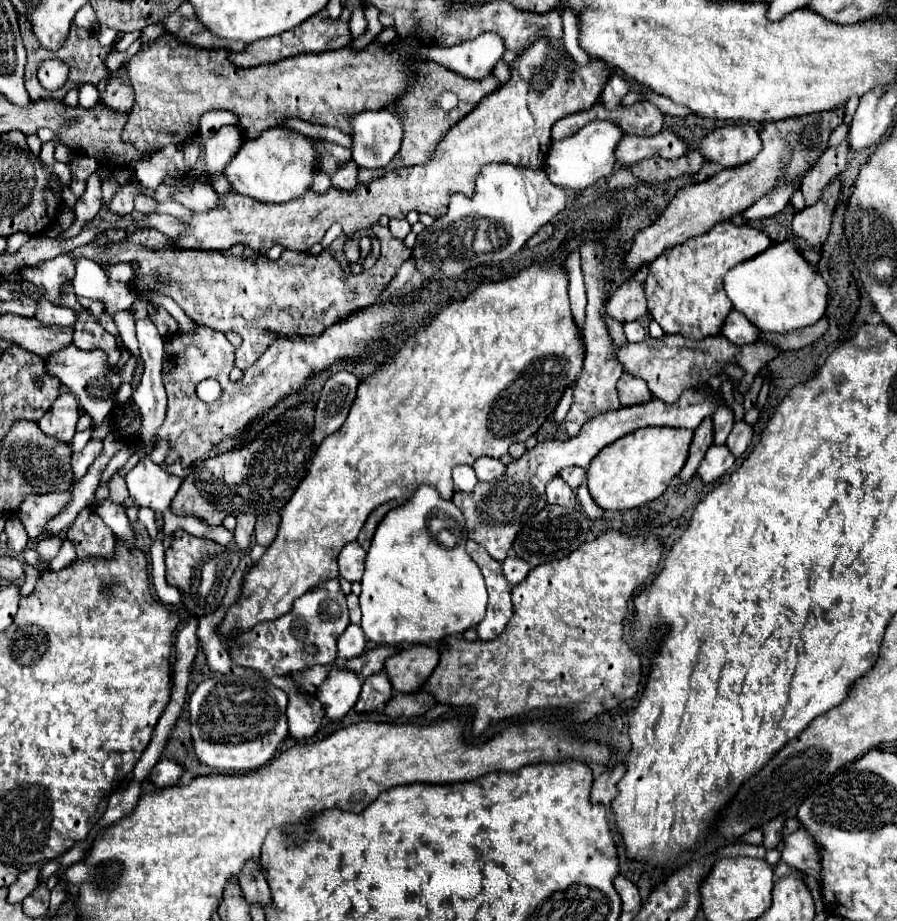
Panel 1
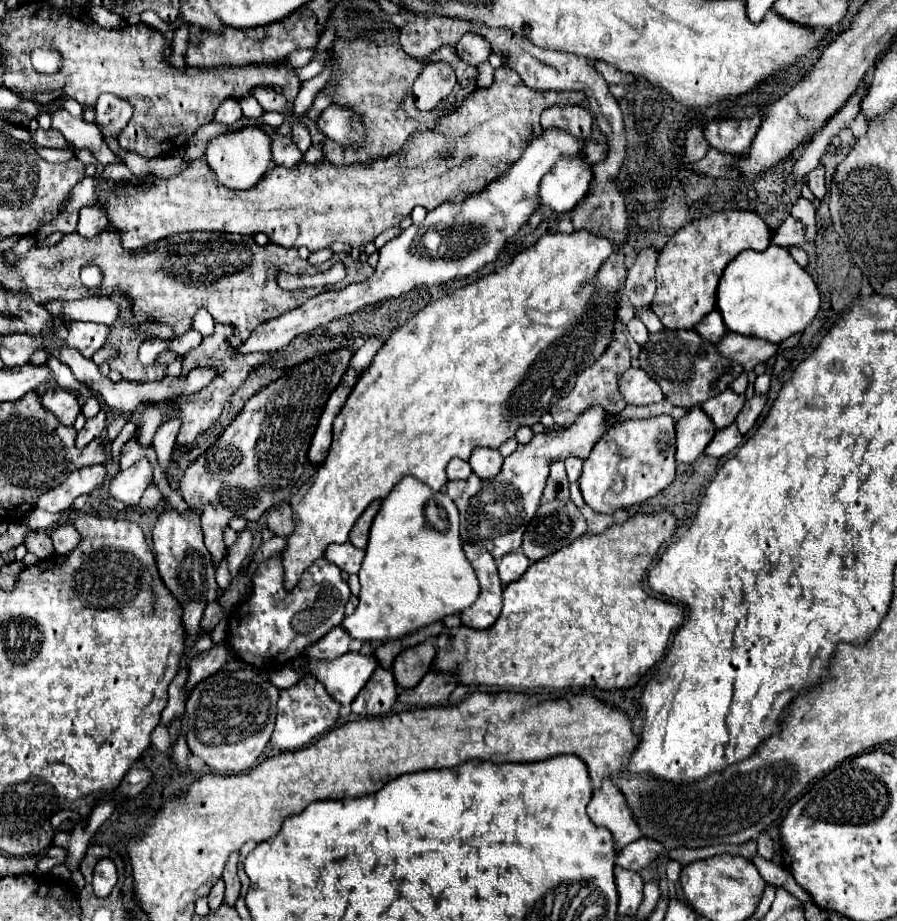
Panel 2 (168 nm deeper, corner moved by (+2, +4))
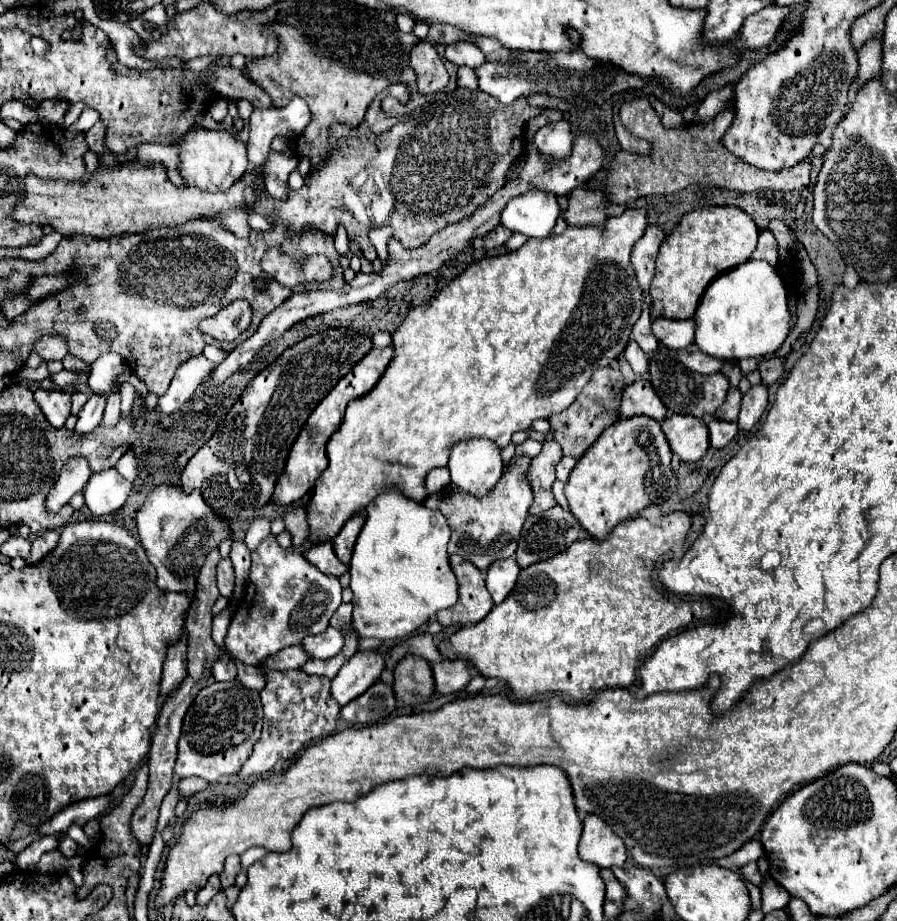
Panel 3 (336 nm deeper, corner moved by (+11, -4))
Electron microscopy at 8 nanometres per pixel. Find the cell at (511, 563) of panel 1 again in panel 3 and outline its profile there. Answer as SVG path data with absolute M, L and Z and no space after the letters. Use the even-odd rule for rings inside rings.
M513 558L497 560L487 568L485 584L487 584L487 590L491 592L495 604L501 604L509 596L509 592L513 590L515 582L517 582L517 576L519 576L519 566Z

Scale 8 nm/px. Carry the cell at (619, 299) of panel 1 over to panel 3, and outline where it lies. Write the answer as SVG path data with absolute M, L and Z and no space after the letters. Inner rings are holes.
M647 226L645 234L637 240L631 252L631 264L637 272L637 282L643 290L649 290L653 272L655 272L655 258L659 252L659 246L665 238L665 232L661 226Z

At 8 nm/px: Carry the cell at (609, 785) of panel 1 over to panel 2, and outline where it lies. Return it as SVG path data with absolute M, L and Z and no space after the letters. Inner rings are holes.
M602 780L602 786L592 792L588 816L594 824L600 824L612 832L616 848L624 848L626 844L642 838L642 830L636 826L620 788L612 780Z

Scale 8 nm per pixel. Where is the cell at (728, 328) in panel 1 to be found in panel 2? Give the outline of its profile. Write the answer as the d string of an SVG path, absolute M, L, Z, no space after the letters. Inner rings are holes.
M712 310L698 326L694 326L694 330L712 344L718 344L718 340L726 334L726 326L722 324L722 314L718 310Z

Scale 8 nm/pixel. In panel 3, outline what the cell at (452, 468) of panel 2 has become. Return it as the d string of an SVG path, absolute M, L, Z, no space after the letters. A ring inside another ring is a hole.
M433 468L425 476L425 490L427 490L427 494L439 492L441 488L445 488L449 484L451 484L451 480L449 480L449 470L447 468Z

